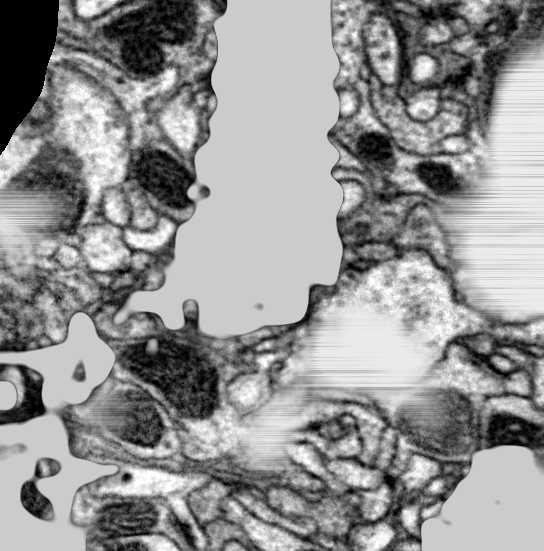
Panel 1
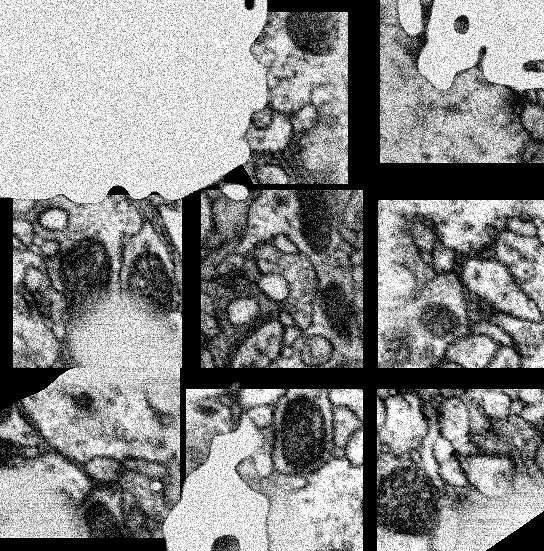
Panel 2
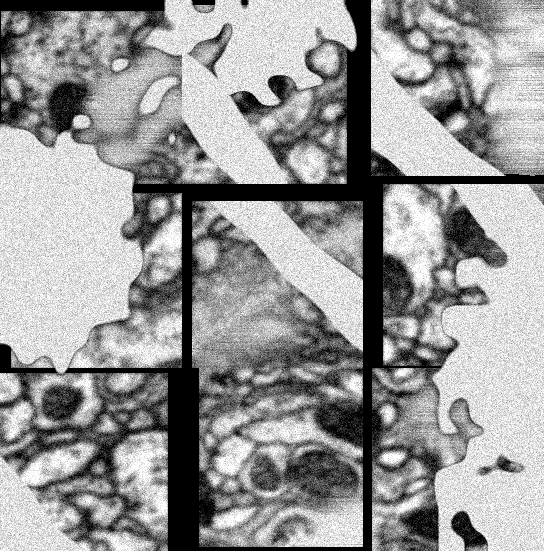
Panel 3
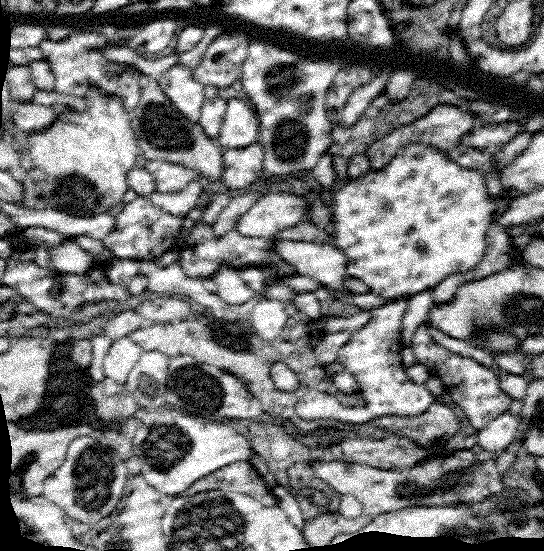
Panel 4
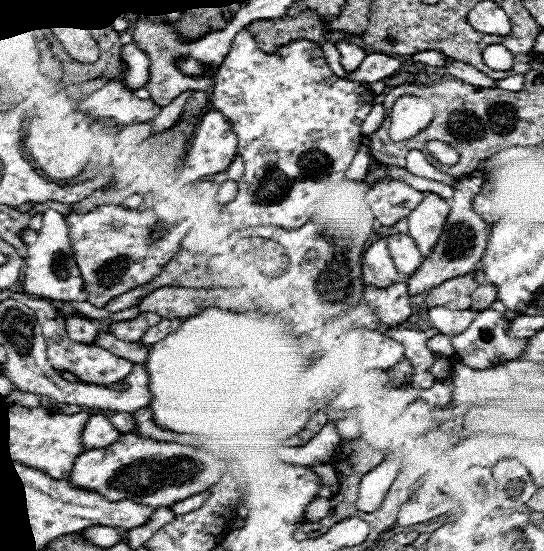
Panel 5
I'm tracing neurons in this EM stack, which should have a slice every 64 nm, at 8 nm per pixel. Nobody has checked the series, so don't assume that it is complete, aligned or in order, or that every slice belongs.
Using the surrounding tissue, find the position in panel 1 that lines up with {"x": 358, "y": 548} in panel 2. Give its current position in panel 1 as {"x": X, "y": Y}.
{"x": 41, "y": 145}

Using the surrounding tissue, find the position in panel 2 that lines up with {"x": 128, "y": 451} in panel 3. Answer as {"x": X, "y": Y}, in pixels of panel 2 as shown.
{"x": 464, "y": 243}

